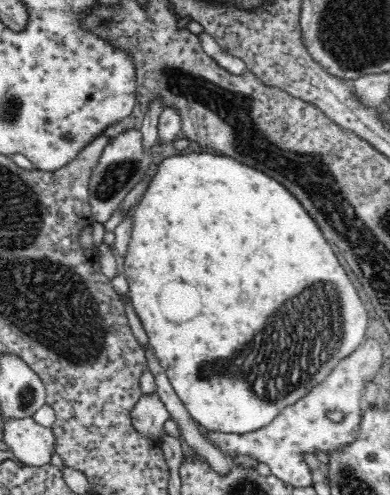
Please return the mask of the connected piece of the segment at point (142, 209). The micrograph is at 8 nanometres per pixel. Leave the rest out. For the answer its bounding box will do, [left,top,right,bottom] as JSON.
[124,152,368,434]

